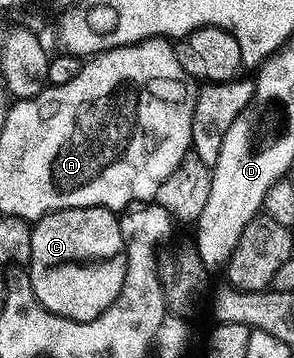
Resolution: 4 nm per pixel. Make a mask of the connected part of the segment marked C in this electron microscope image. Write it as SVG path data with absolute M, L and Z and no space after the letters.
M103 206L52 210L31 226L31 290L36 302L57 316L78 322L101 316L117 300L126 267L116 211Z

